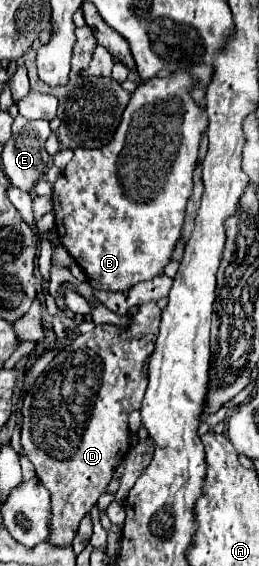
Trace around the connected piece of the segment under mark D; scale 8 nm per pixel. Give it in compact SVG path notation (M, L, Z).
M156 302L138 304L126 328L112 324L98 324L90 334L78 334L36 378L34 386L24 398L22 448L28 460L36 466L38 480L50 492L50 536L52 546L70 546L78 532L78 524L86 512L96 504L112 480L112 470L128 452L128 414L140 408L148 378L144 376L144 362L152 354L160 324L160 308Z

